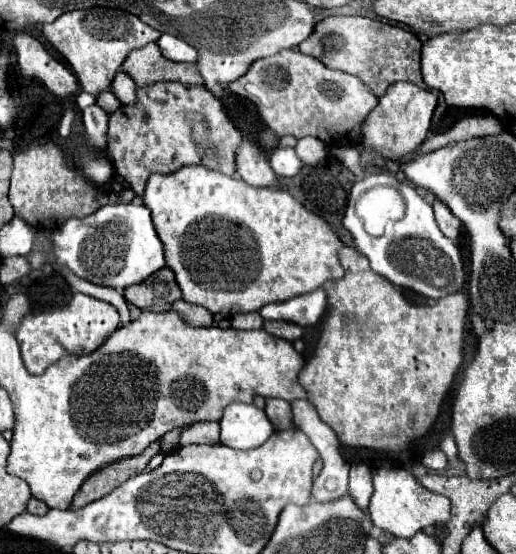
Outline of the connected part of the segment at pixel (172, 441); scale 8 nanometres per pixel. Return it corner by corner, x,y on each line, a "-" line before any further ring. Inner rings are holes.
175,428
175,430
171,430
171,432
167,432
163,438
161,438
161,444
163,444
163,452
167,452
167,450
171,450
171,448
177,448
179,444
179,434
183,432
183,428

